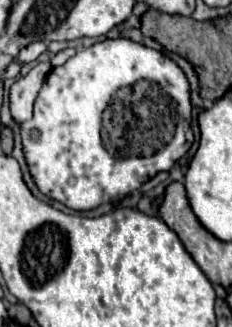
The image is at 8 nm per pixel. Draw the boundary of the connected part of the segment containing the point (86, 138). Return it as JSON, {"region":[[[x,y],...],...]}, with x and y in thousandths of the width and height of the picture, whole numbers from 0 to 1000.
{"region":[[[552,116],[440,122],[345,153],[276,202],[224,208],[155,300],[138,367],[95,379],[103,477],[181,593],[293,636],[388,642],[466,612],[534,606],[793,483],[836,434],[819,367],[819,257],[741,177]]]}

